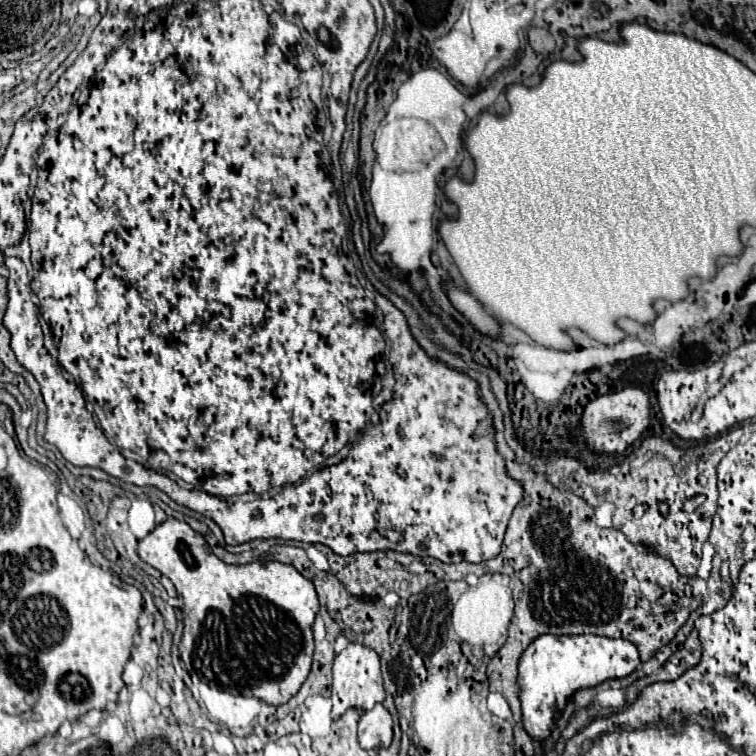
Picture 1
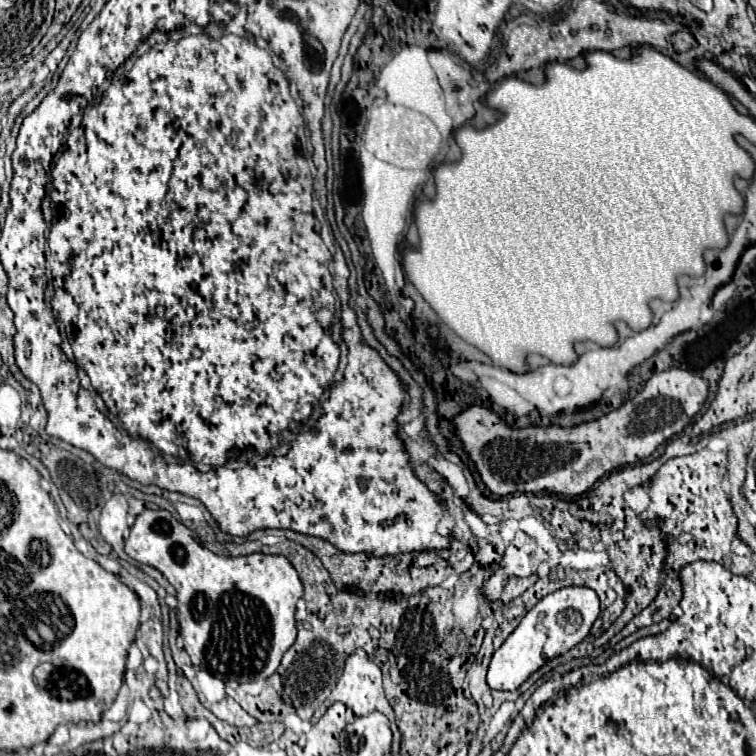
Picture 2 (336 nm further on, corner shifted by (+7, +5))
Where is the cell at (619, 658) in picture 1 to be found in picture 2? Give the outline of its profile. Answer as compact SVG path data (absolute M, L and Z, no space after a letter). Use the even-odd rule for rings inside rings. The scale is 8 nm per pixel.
M562 587L546 597L542 597L514 629L514 633L504 641L500 649L494 651L488 667L490 689L516 691L532 673L536 673L546 661L556 659L570 651L574 645L584 641L600 615L600 599L590 587Z

